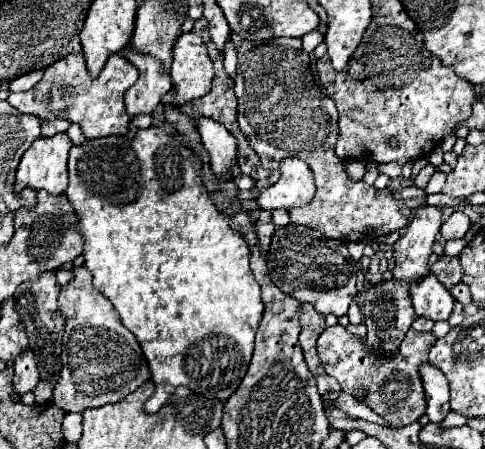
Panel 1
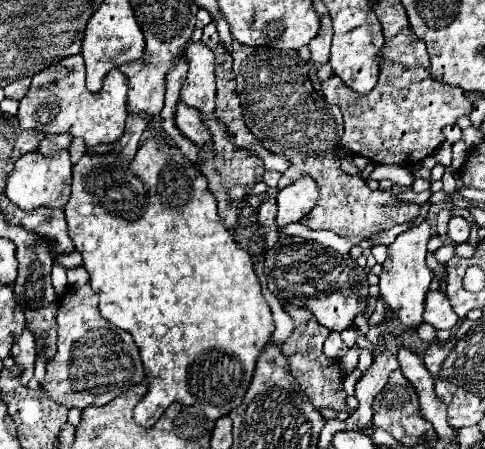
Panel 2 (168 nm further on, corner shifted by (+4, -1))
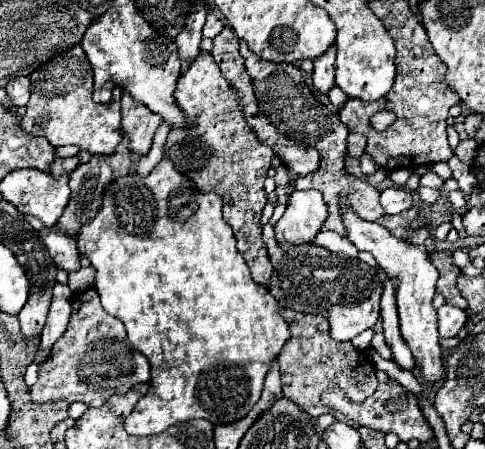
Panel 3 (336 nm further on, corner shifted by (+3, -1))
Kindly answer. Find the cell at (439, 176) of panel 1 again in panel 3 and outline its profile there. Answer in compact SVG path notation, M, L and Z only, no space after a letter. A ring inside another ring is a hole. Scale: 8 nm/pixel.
M387 188L381 192L381 206L387 214L399 214L413 206L413 194L405 188Z

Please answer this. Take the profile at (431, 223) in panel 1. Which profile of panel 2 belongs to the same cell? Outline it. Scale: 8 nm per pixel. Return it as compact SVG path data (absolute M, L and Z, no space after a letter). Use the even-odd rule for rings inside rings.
M424 220L422 224L402 232L390 246L388 258L384 262L384 270L380 272L380 296L388 304L388 308L402 322L404 330L416 330L424 318L424 300L428 294L428 286L432 280L432 272L426 266L426 244L432 236L432 226Z

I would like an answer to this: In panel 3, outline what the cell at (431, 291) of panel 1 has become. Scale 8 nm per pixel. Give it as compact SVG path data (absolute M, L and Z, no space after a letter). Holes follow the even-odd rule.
M443 304L437 310L437 316L439 316L439 334L443 338L455 336L467 320L467 314L461 308L455 308L455 306L449 306L449 304Z

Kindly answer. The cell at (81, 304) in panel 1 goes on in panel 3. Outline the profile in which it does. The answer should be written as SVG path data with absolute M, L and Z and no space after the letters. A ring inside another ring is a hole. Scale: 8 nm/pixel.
M89 288L81 294L75 294L71 300L73 306L73 314L69 320L69 326L65 330L65 334L53 344L53 352L49 358L51 368L47 368L47 364L39 370L39 380L35 386L29 388L33 402L55 402L55 400L65 400L65 402L83 402L87 406L101 406L109 396L113 394L127 394L135 384L141 382L149 382L149 362L147 358L135 350L125 334L125 326L121 320L117 320L115 316L107 314L101 304L99 304L99 296L95 288Z

